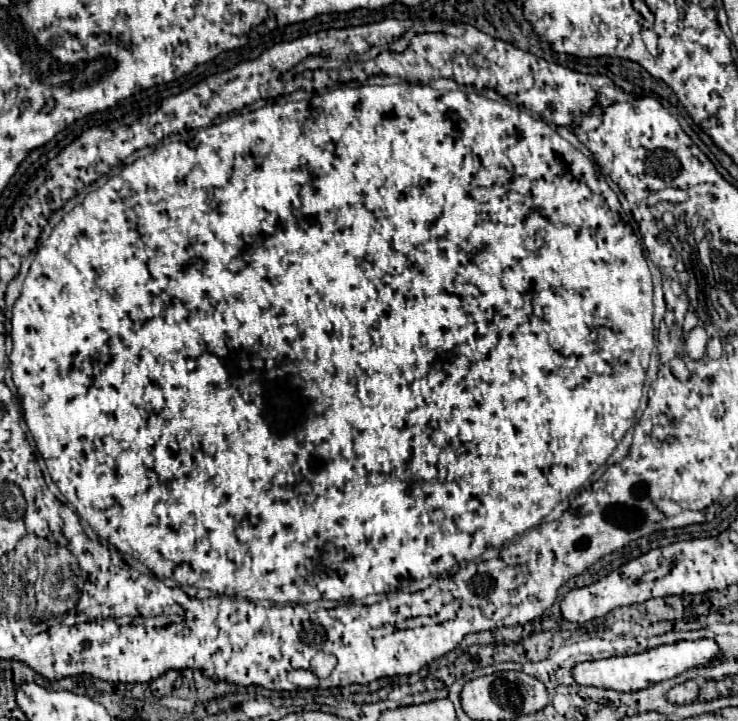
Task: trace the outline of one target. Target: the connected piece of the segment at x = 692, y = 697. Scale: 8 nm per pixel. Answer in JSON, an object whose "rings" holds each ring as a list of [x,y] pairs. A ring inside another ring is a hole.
{"rings":[[[687,680],[671,688],[671,692],[667,692],[667,700],[671,704],[691,704],[697,700],[697,694],[699,694],[699,684],[693,680]]]}

